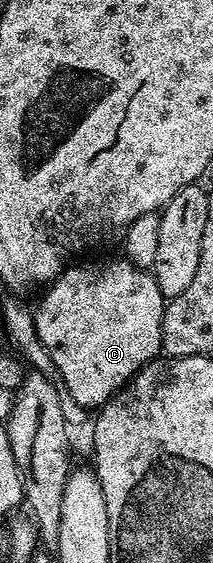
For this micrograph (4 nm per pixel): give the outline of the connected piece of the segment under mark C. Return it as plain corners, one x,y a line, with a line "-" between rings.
127,259
102,261
99,265
78,264
82,263
63,268
61,275
41,294
42,302
33,310
34,326
40,343
48,351
52,369
62,376
61,384
68,387
68,395
86,410
94,411
162,353
162,320
167,298
163,297
153,272

